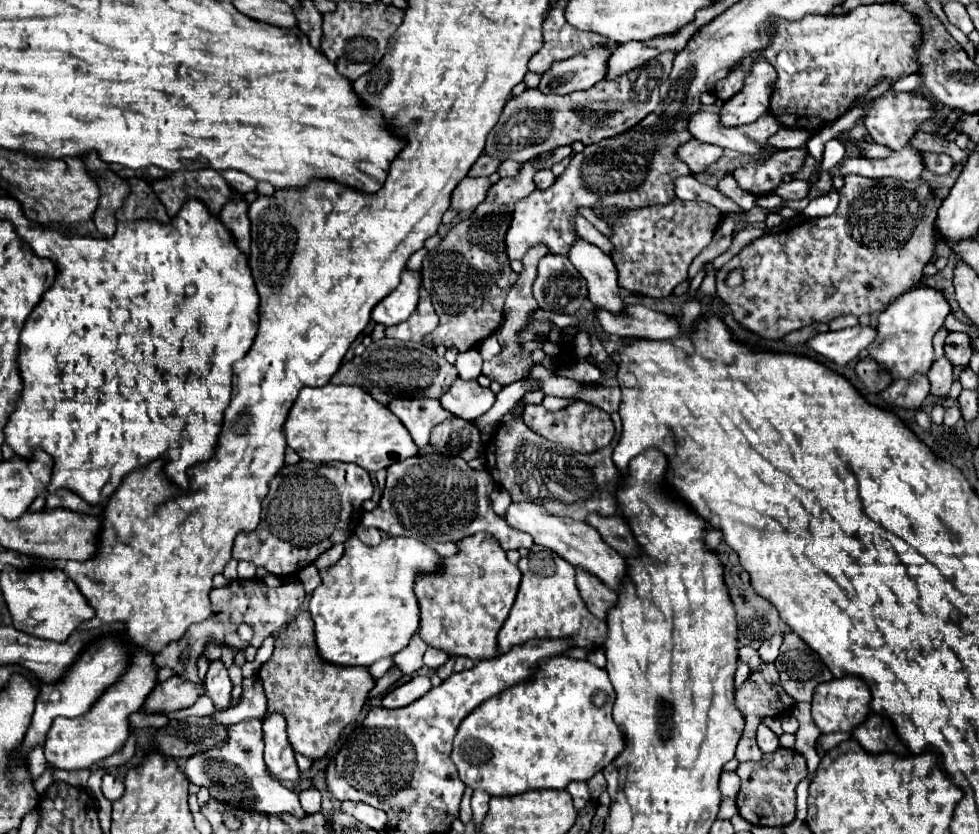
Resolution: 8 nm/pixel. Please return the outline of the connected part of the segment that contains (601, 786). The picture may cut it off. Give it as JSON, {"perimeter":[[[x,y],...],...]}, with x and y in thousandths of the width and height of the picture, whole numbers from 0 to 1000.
{"perimeter":[[[615,924],[609,927],[605,934],[601,934],[601,944],[603,944],[603,956],[605,956],[607,960],[609,960],[609,956],[611,956],[615,948],[619,948],[619,936],[617,936]]]}

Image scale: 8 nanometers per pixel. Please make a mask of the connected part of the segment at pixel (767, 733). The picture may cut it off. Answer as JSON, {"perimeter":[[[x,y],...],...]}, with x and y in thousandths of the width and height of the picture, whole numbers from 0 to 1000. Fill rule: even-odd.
{"perimeter":[[[774,869],[774,896],[778,898],[778,903],[791,903],[797,896],[795,881],[782,869]]]}

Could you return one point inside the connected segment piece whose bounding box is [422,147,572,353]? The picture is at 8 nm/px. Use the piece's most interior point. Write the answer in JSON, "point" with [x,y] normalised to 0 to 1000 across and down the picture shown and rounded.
{"point":[478,331]}

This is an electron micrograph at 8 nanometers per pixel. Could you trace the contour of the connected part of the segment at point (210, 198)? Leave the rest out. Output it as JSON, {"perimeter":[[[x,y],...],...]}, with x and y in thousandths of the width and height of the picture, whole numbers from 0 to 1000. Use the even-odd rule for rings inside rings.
{"perimeter":[[[217,203],[182,205],[172,210],[170,215],[157,217],[155,227],[168,243],[174,260],[180,260],[194,236],[204,239],[212,248],[212,253],[217,253],[217,258],[225,260],[227,248],[239,234],[229,212]]]}

